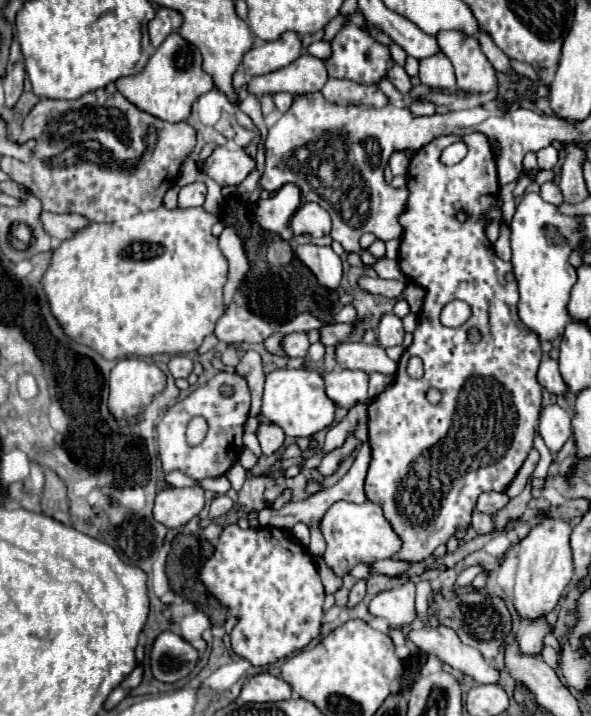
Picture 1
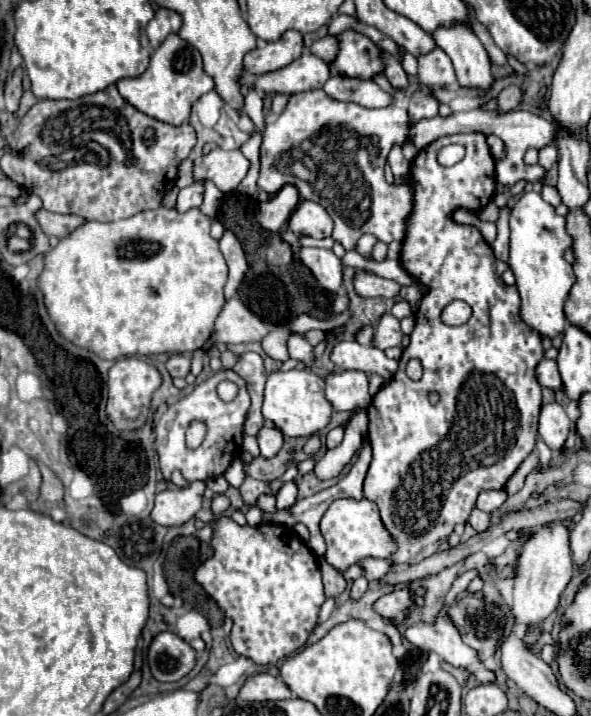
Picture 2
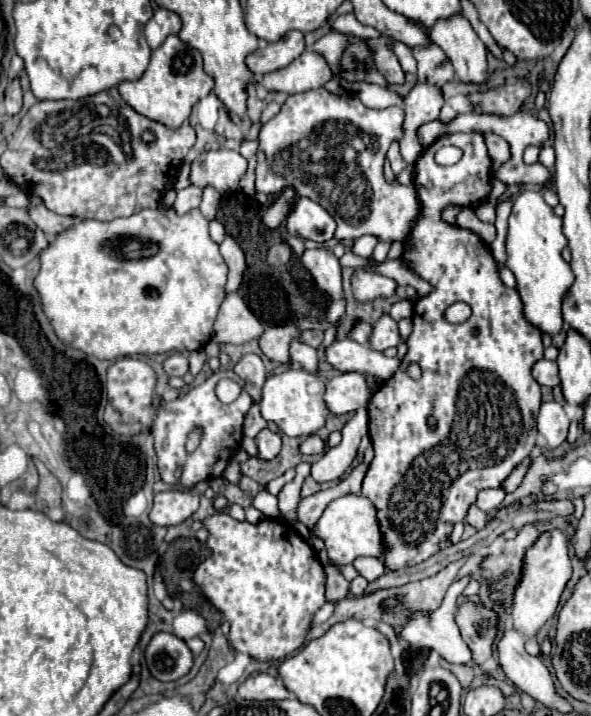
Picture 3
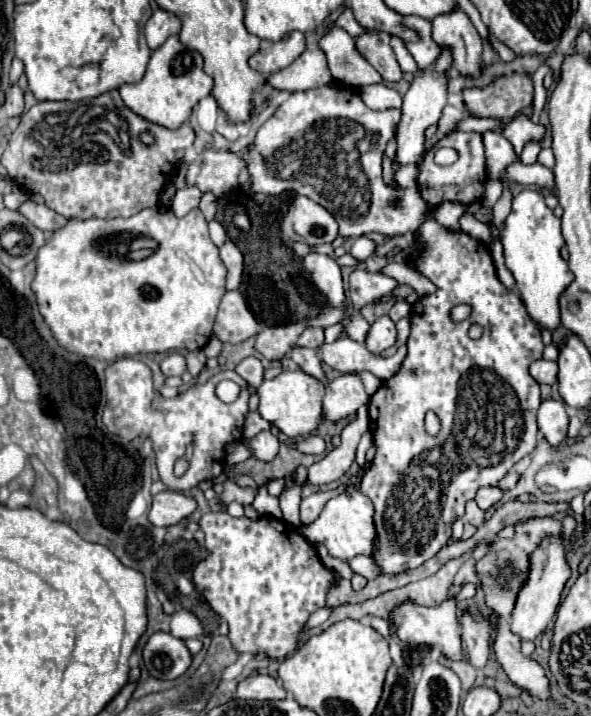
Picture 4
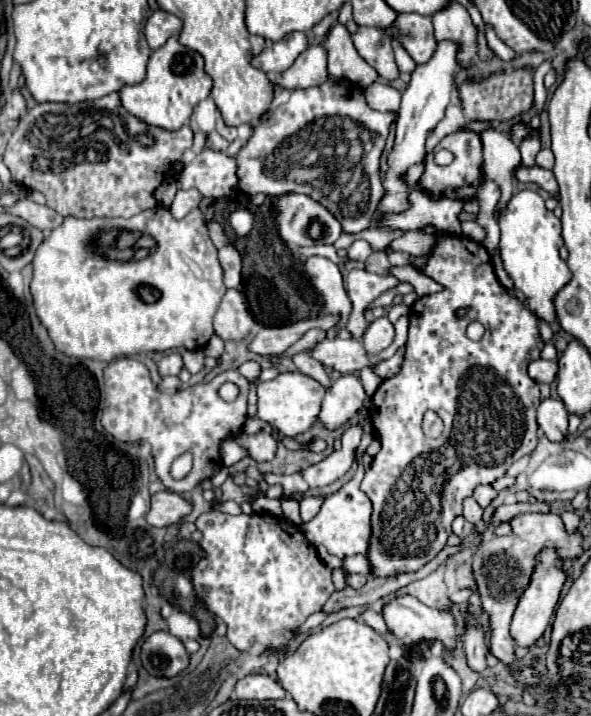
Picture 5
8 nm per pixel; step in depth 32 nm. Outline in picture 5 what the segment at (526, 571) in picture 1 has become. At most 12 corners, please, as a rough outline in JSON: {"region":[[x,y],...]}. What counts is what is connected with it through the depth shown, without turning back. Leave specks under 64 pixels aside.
{"region":[[556,548],[536,556],[512,616],[518,646],[544,634],[568,572]]}

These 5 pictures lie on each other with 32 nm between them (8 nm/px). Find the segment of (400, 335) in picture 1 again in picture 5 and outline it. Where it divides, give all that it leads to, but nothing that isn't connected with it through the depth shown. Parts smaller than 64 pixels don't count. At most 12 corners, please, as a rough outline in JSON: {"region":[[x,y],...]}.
{"region":[[382,316],[368,326],[364,348],[376,356],[394,342],[394,324]]}

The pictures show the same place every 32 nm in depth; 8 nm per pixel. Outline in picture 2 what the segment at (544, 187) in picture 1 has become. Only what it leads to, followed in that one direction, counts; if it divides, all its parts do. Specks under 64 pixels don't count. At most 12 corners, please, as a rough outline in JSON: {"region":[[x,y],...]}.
{"region":[[543,184],[541,196],[554,207],[562,203],[557,189]]}

